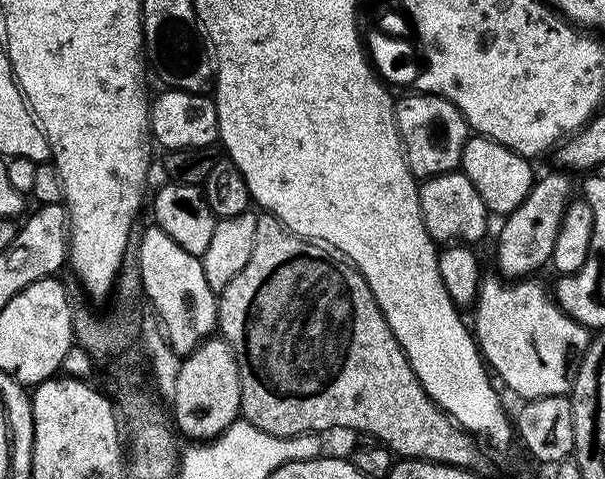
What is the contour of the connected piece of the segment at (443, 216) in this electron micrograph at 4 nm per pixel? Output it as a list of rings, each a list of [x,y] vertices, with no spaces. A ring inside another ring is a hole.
[[[457,169],[445,175],[433,175],[419,184],[420,212],[428,235],[433,241],[459,241],[464,245],[476,245],[476,242],[488,231],[490,213],[478,197],[478,189],[470,185],[470,177]]]

